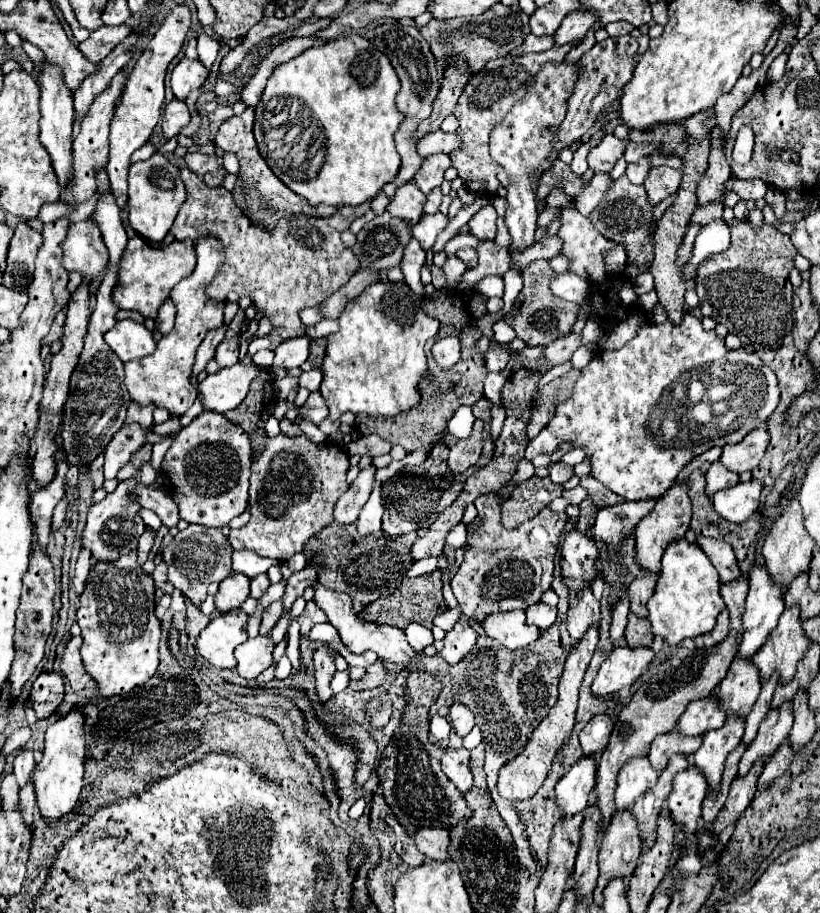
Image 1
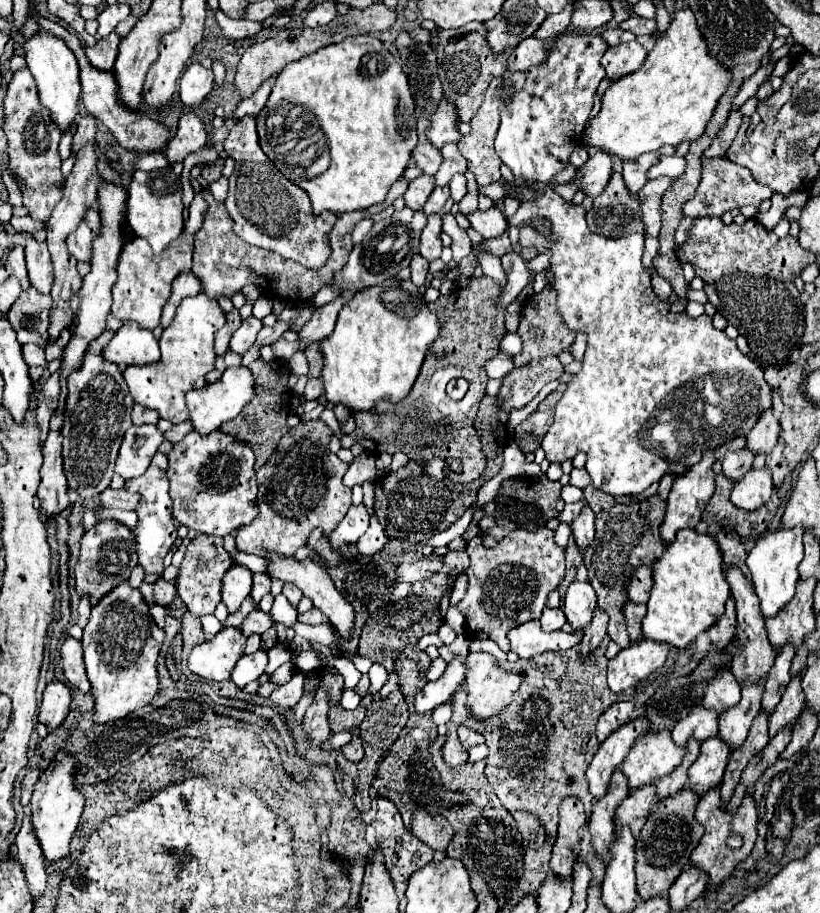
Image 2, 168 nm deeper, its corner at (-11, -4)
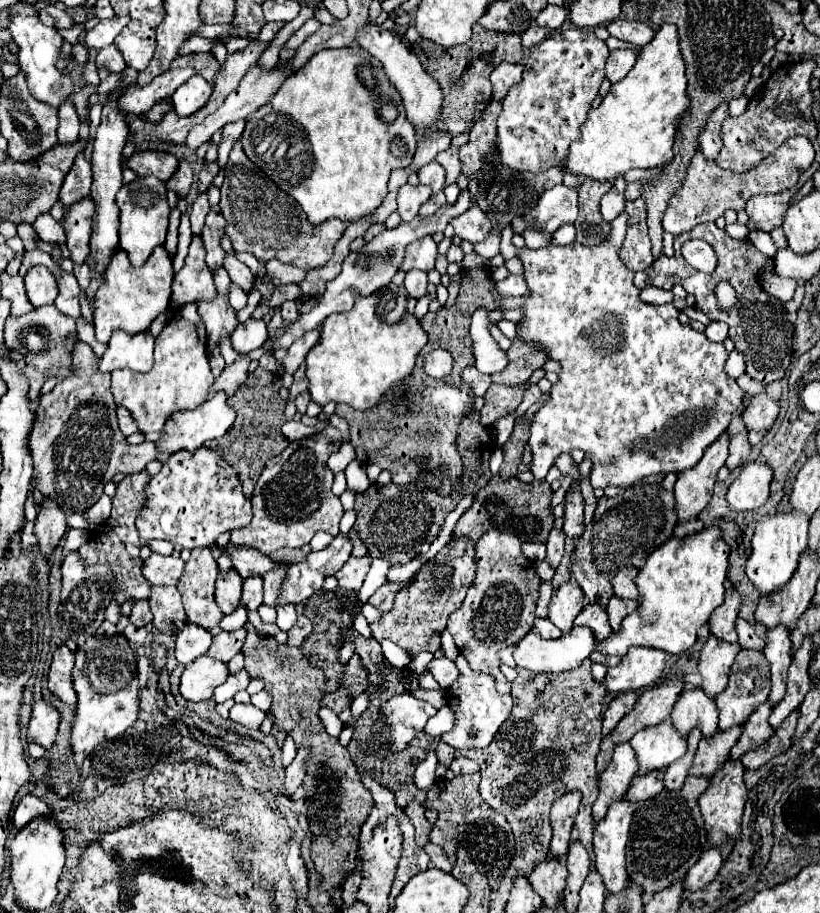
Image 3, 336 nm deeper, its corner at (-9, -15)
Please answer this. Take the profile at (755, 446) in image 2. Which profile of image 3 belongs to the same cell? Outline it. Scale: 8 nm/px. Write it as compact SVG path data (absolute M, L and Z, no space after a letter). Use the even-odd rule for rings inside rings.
M759 393L749 399L749 403L743 409L743 421L749 431L761 431L769 429L779 413L779 403L771 399L767 393Z

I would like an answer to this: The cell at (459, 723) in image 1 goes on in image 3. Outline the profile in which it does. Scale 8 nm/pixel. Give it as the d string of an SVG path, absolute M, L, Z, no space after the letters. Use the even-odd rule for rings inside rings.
M453 759L453 763L449 765L449 769L455 775L467 775L467 773L477 773L479 765L475 761L471 761L471 759Z

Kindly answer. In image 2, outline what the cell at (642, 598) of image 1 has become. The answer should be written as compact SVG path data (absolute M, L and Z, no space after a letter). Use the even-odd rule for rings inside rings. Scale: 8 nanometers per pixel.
M649 566L639 568L627 586L629 600L633 600L635 604L647 604L651 588L653 588L653 570Z

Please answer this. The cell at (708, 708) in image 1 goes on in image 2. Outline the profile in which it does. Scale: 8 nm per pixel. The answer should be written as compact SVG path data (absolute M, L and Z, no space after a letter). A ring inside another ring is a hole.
M721 670L719 676L715 676L705 692L705 698L701 702L703 708L715 710L717 714L723 714L725 710L733 708L741 700L741 686L733 678L731 670Z

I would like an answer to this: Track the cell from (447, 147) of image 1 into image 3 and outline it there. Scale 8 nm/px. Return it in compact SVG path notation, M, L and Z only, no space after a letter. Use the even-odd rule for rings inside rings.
M367 23L363 29L359 29L355 33L355 43L359 47L363 47L365 51L369 51L377 61L381 61L387 77L391 79L391 83L397 87L397 91L403 97L403 105L405 105L405 111L407 111L407 119L413 125L423 125L427 131L437 131L435 123L439 119L443 93L439 91L439 85L435 83L435 79L431 79L423 71L419 59L407 47L403 47L401 39L395 33L385 31L383 27L379 27L375 23Z

